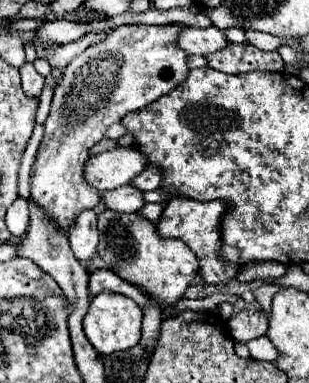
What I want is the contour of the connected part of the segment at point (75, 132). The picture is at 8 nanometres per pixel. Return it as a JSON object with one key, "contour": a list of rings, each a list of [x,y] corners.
{"contour":[[[179,23],[163,27],[121,25],[101,43],[77,55],[63,71],[53,93],[51,113],[43,125],[45,135],[35,157],[29,197],[61,231],[67,233],[73,219],[81,211],[95,209],[101,199],[101,193],[87,185],[83,169],[89,149],[103,139],[105,129],[187,79],[187,53],[177,43],[181,31],[183,25]]]}

